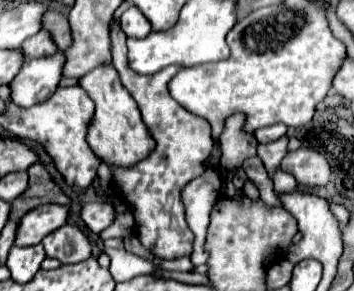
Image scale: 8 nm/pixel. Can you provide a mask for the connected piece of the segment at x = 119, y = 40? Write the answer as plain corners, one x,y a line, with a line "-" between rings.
111,18
109,36
113,66
119,72
123,86
139,104
143,122
155,140
155,148
129,170
111,168
111,176
121,190
121,196
129,200
133,210
137,210
137,238
141,240
141,244
161,260
175,260
193,252
193,232
189,230
189,226
185,228
185,206
181,202
181,192
189,180
201,176
207,170
207,160
213,154
215,138
205,118
187,112
169,96
167,84
177,74
177,70
181,70
179,66
167,66
165,70
159,70
151,76
141,76
129,70
125,46
127,36
123,34
119,24
119,18

